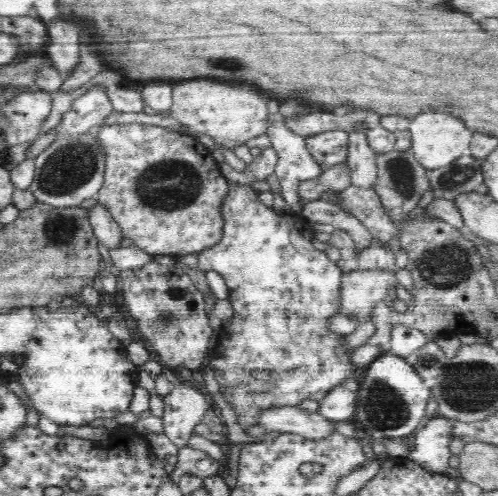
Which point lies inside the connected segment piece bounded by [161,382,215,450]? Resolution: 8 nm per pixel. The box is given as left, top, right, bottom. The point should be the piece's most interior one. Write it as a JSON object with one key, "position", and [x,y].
{"position":[184,407]}

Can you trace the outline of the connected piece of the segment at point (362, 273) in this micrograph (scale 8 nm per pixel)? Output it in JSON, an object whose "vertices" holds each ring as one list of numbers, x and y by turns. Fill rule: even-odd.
{"vertices":[[395,268,386,270,352,270,344,273,340,287,340,314,356,317,360,324,370,321,372,309,388,295,388,288,395,288,395,285,398,284,395,273]]}

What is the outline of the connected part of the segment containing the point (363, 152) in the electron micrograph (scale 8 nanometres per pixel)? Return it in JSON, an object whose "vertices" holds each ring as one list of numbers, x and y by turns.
{"vertices":[[350,131,347,147,352,185,360,188,373,187,377,179,377,152,370,148,366,135,360,131]]}

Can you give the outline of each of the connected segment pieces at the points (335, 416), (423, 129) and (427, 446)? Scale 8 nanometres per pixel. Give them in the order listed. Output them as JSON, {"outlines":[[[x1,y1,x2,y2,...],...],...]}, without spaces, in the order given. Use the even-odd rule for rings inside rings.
{"outlines":[[[335,386,319,402,317,412,329,421,354,421,357,410,357,393,348,390,346,386]],[[430,110,430,112,418,114,410,119,408,128,411,134,410,150,424,168,434,170,438,167,448,166,458,157,471,154,469,146,475,132,466,128,464,122,454,118,452,114]],[[440,414,426,419,410,438,415,448,408,457,426,470,445,474,449,467,448,459,452,456,452,426,454,423]]]}

